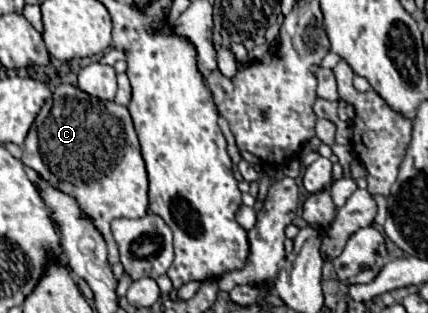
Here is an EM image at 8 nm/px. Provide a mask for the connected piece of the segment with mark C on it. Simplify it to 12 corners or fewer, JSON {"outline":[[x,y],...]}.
{"outline":[[60,84],[22,152],[120,260],[110,222],[148,212],[128,108]]}

